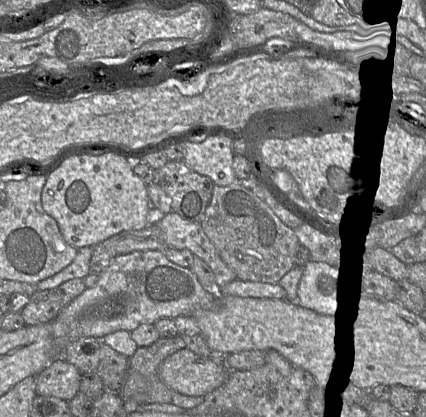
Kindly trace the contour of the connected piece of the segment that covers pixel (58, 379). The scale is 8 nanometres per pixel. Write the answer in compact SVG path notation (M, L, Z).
M57 357L36 375L36 393L70 401L79 392L80 378L75 365Z

